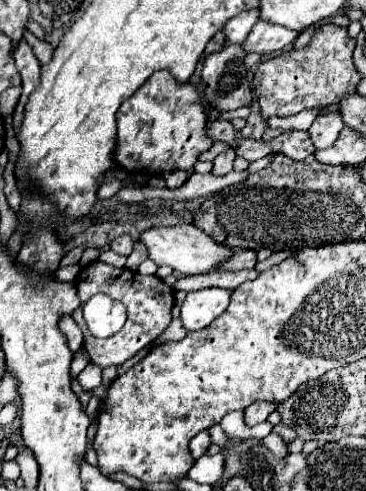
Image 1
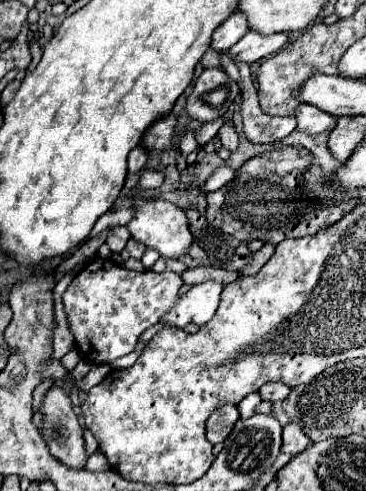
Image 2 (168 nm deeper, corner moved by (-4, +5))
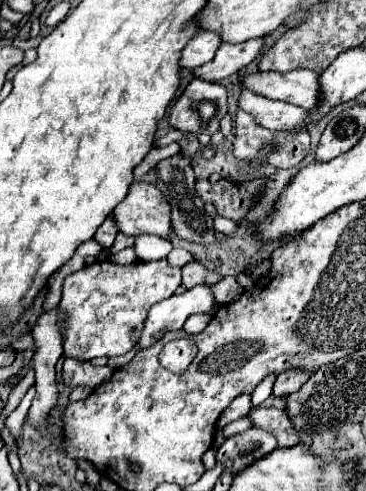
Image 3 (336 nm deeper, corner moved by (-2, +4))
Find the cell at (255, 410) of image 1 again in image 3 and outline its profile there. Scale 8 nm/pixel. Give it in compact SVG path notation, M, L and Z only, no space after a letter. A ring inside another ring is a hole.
M290 368L290 370L284 370L278 378L276 378L276 384L274 384L274 396L284 396L284 394L292 394L296 390L300 390L300 386L310 378L312 374L308 370L296 370L296 368Z

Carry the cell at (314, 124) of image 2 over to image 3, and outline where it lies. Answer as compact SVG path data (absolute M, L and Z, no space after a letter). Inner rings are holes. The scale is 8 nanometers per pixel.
M242 90L242 96L238 100L240 110L248 112L256 124L268 130L290 130L302 126L306 118L306 110L298 106L288 106L288 102L276 102L268 100L264 96L256 96L248 90Z

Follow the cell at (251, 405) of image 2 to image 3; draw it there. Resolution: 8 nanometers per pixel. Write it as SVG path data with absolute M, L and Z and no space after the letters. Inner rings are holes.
M268 374L268 376L256 386L256 390L252 392L252 404L254 404L254 406L260 406L260 404L272 394L274 380L276 380L276 374Z

